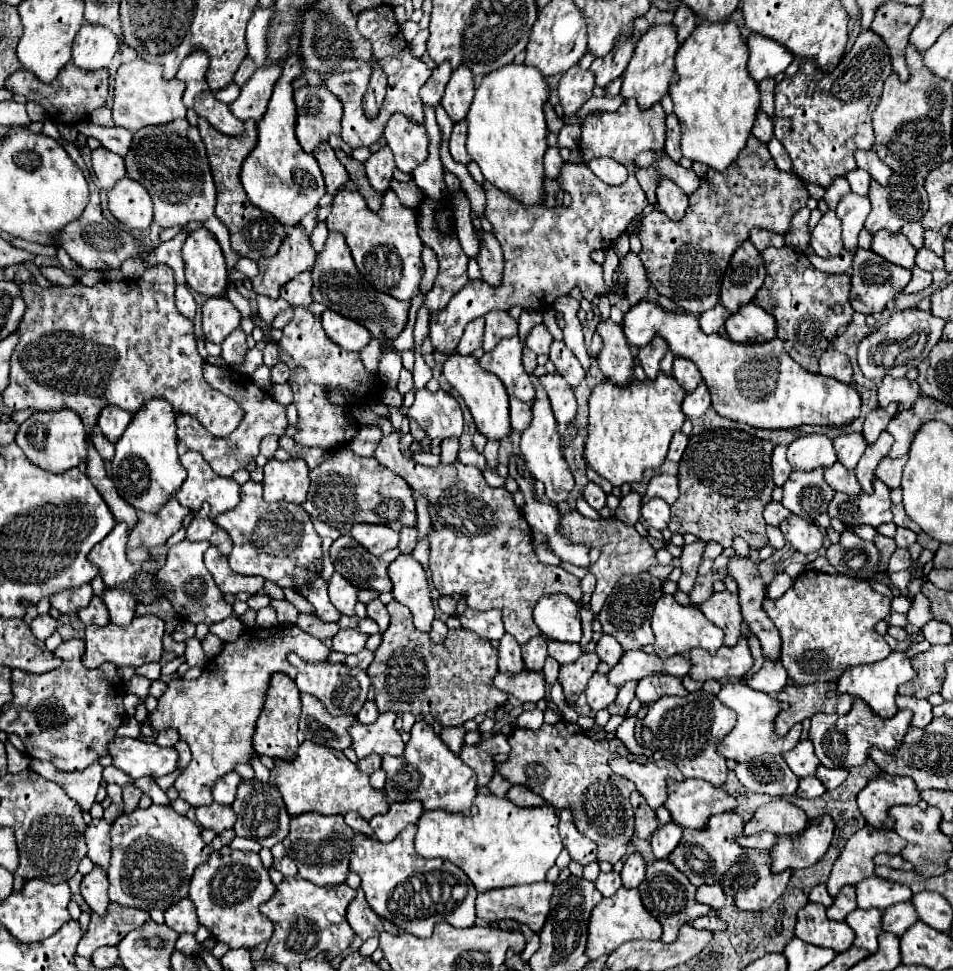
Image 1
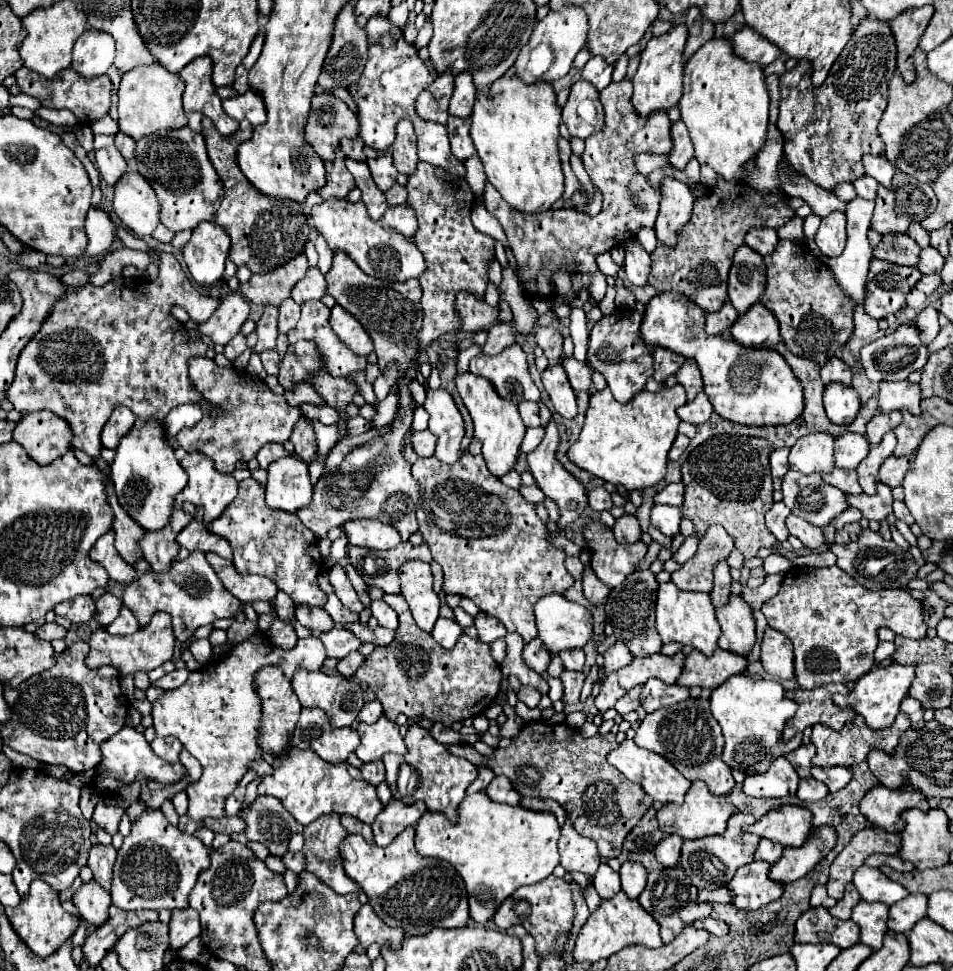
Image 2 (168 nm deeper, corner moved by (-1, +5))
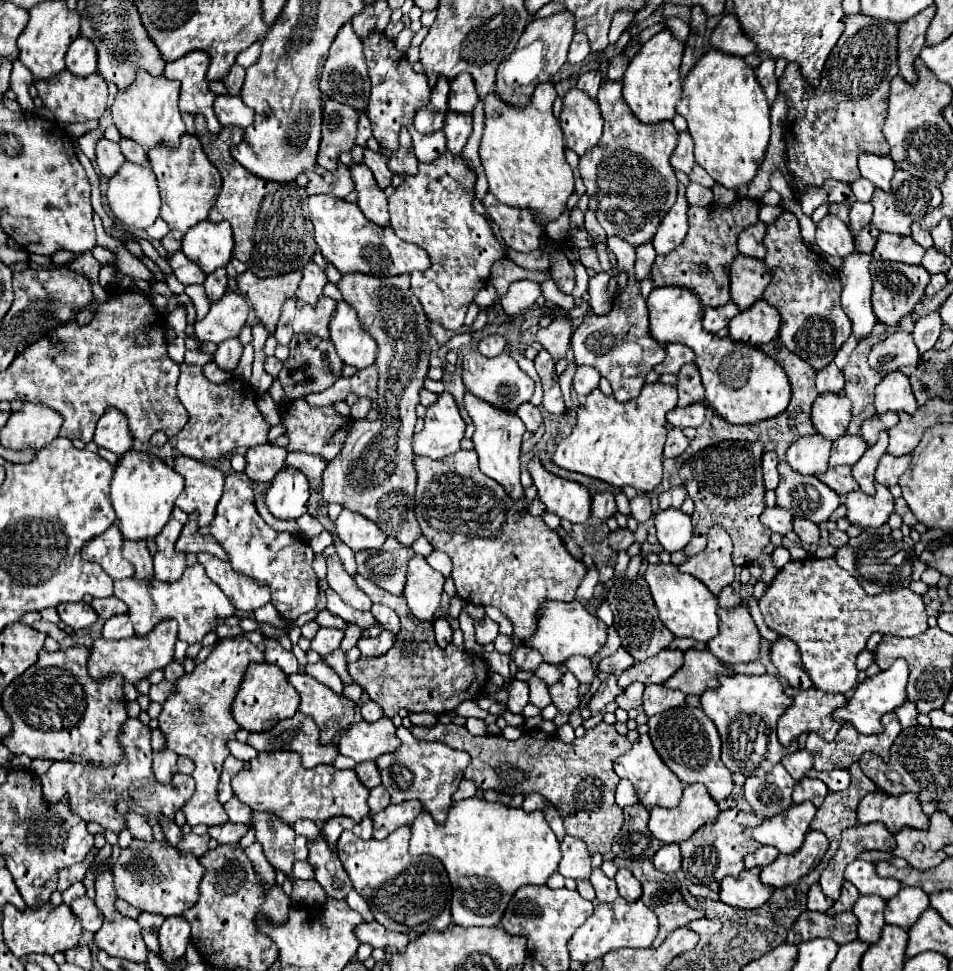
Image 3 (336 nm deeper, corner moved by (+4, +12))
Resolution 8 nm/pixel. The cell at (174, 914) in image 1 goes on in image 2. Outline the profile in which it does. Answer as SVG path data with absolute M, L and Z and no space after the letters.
M190 906L184 910L172 910L170 918L170 948L180 950L186 942L200 934L198 912Z

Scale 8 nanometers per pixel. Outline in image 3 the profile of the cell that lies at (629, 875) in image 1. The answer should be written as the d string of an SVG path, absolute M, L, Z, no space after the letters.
M619 869L617 875L615 875L615 883L617 883L617 889L619 889L619 895L633 903L641 897L641 883L631 875L631 871L627 869Z

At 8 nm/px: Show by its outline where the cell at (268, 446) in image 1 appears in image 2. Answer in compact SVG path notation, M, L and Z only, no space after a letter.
M270 442L270 444L266 444L266 446L260 448L260 452L258 452L256 458L260 462L260 468L266 470L274 460L284 458L284 456L288 456L288 452L284 450L284 446L280 442Z

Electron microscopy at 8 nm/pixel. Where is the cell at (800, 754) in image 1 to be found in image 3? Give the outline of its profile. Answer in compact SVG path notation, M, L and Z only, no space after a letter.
M797 751L793 755L783 757L783 767L791 773L791 777L795 781L801 781L805 777L805 773L809 769L813 769L813 755L809 755L809 751Z

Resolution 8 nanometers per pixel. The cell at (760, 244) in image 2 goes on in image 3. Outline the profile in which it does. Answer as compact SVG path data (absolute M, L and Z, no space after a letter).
M757 221L753 227L747 227L741 235L739 235L739 253L747 255L747 257L755 257L755 259L763 259L765 257L765 245L763 245L763 237L765 237L767 225L763 221Z

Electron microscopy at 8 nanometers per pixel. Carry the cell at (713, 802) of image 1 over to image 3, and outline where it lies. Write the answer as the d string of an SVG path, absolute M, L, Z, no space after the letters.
M699 783L683 789L683 799L673 809L653 807L649 819L649 831L661 843L687 841L699 827L715 823L719 815L717 803L713 803L707 789Z

